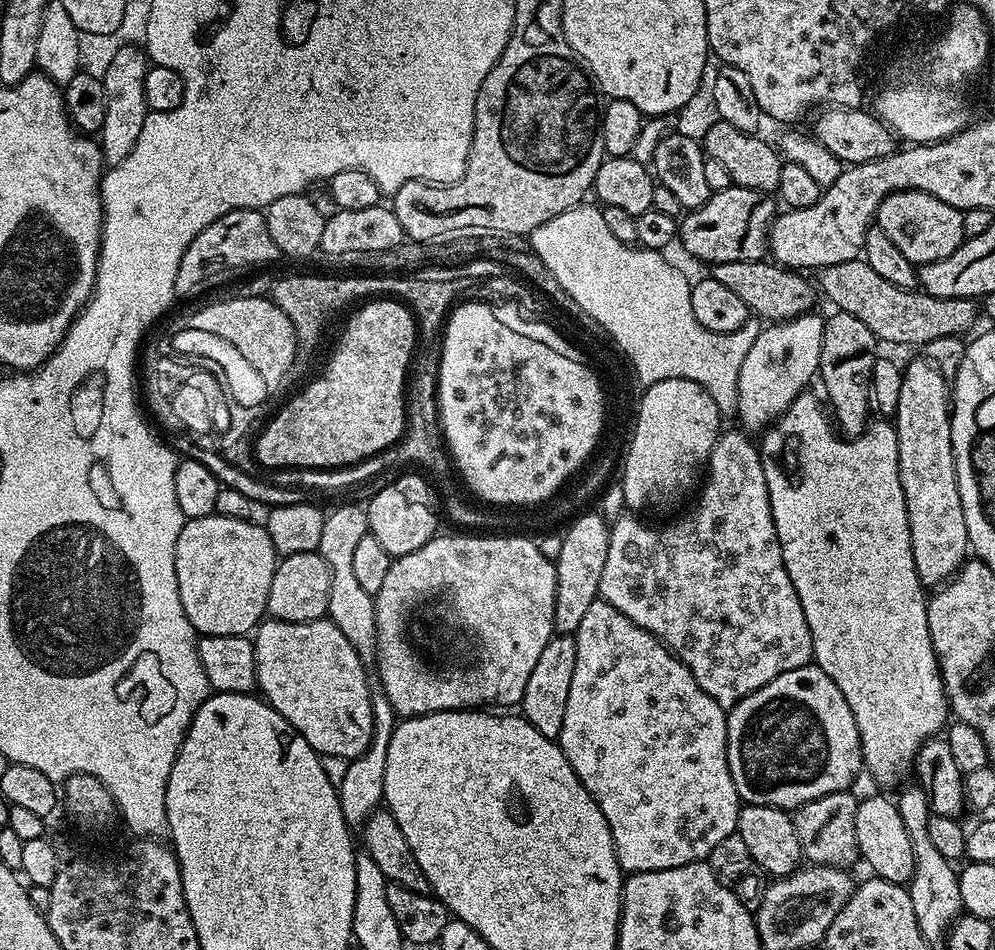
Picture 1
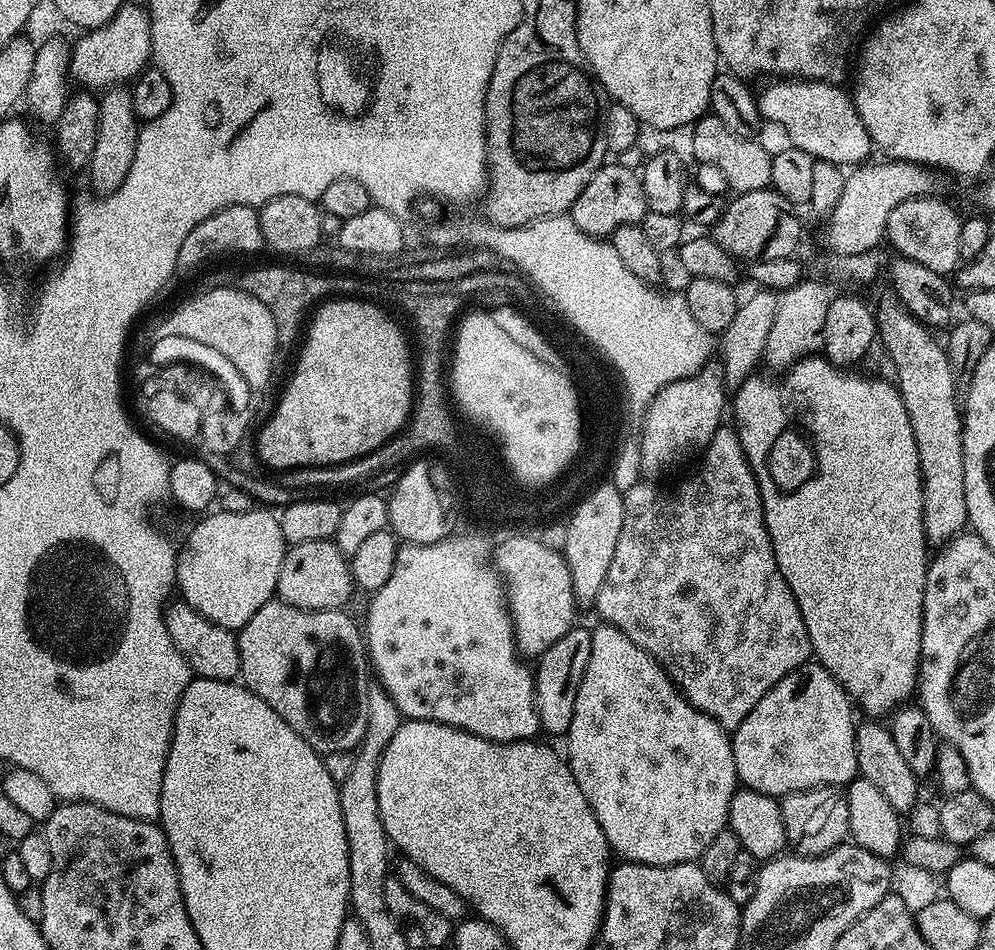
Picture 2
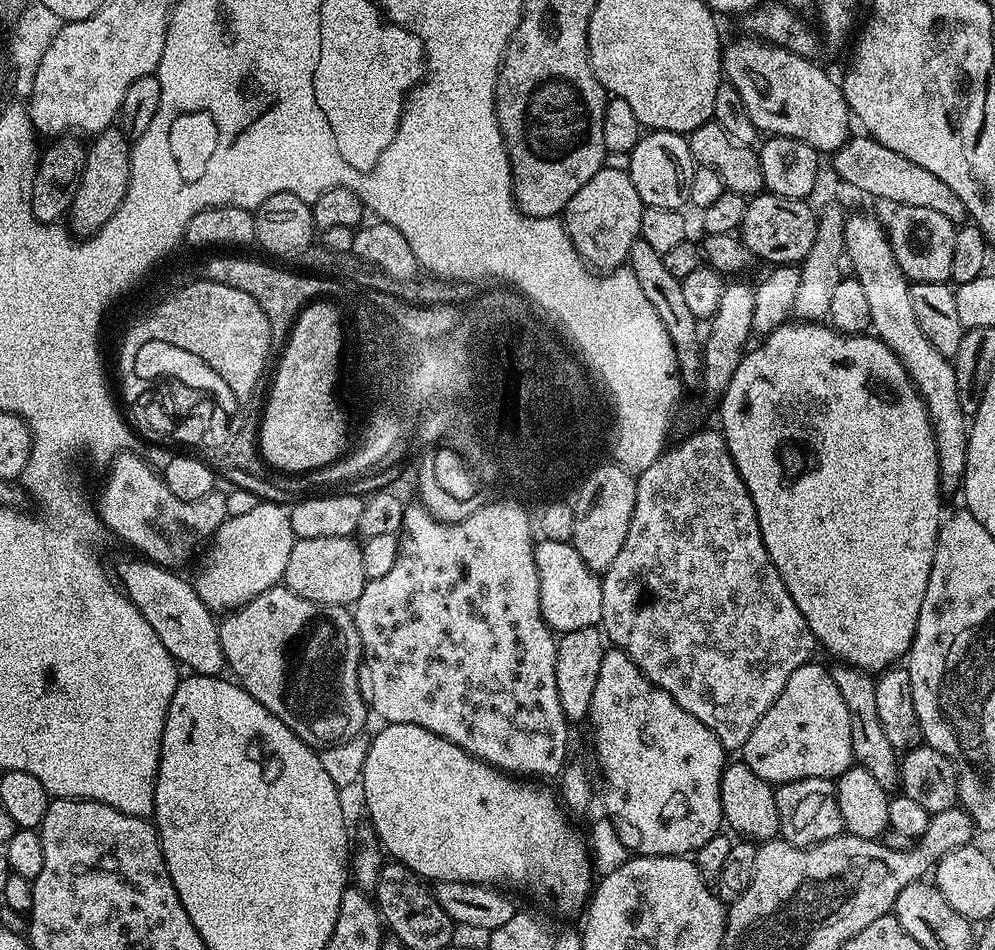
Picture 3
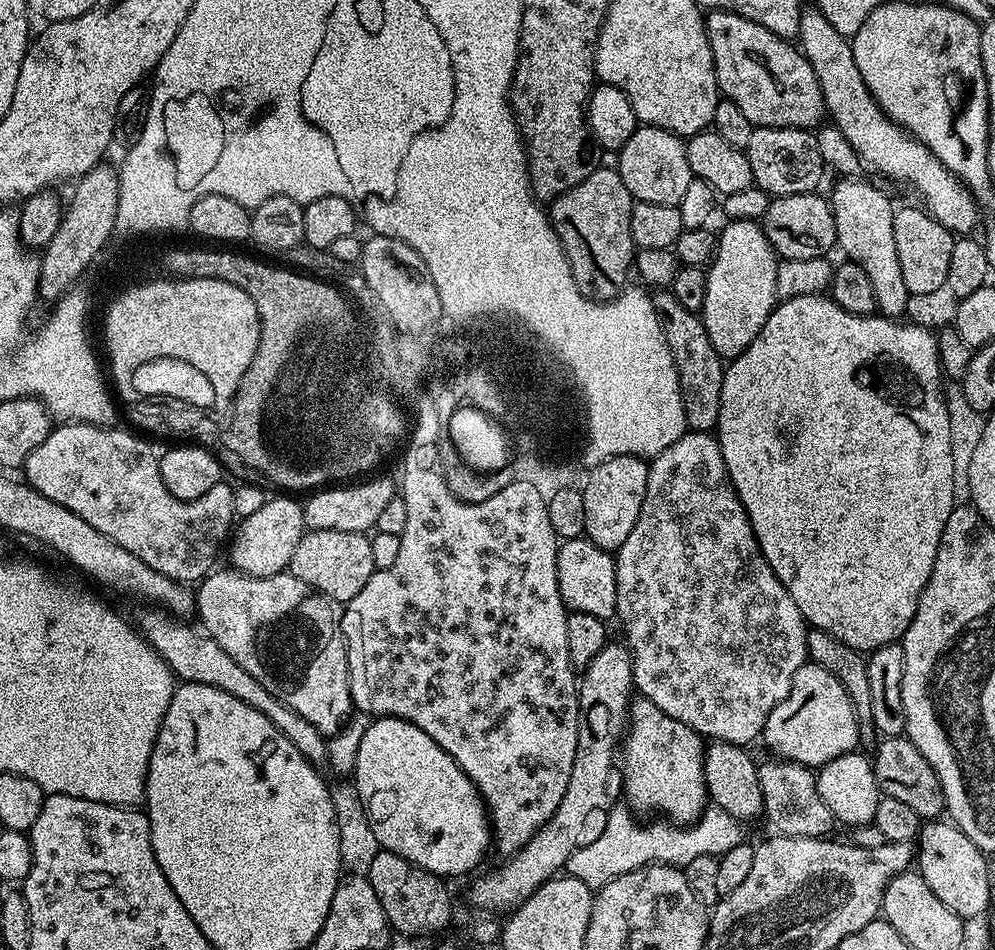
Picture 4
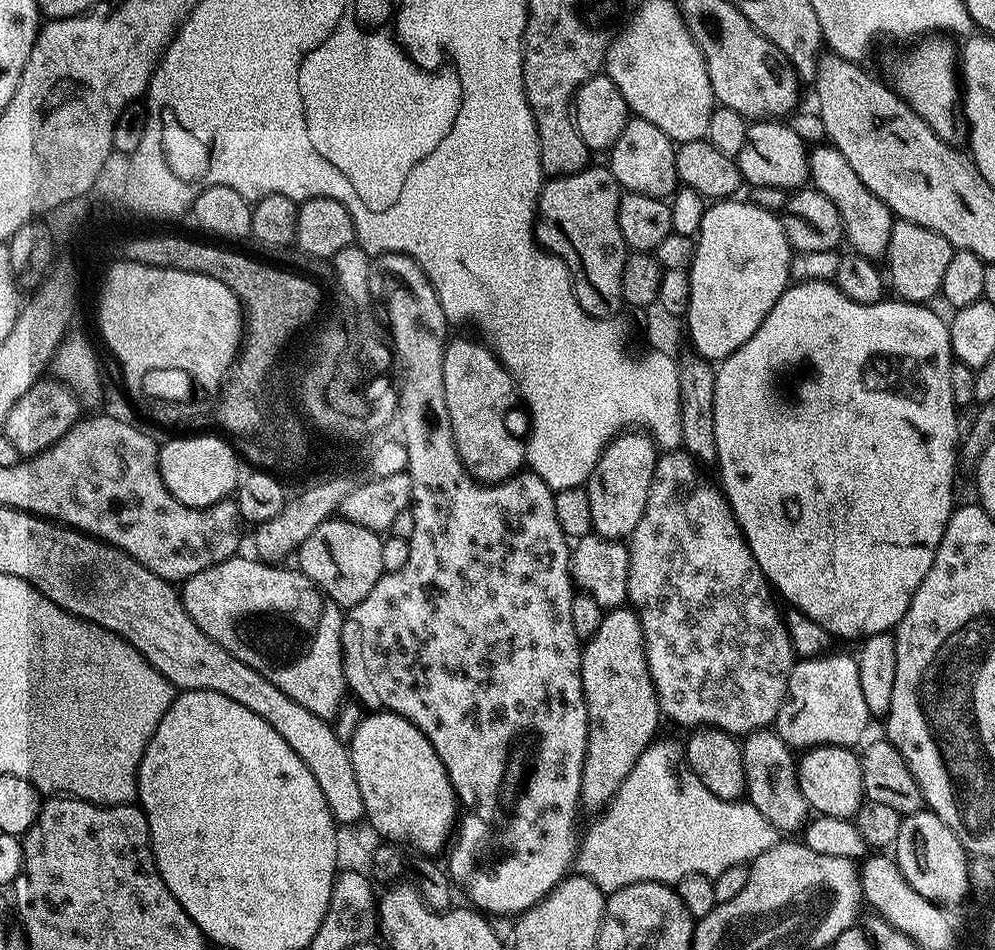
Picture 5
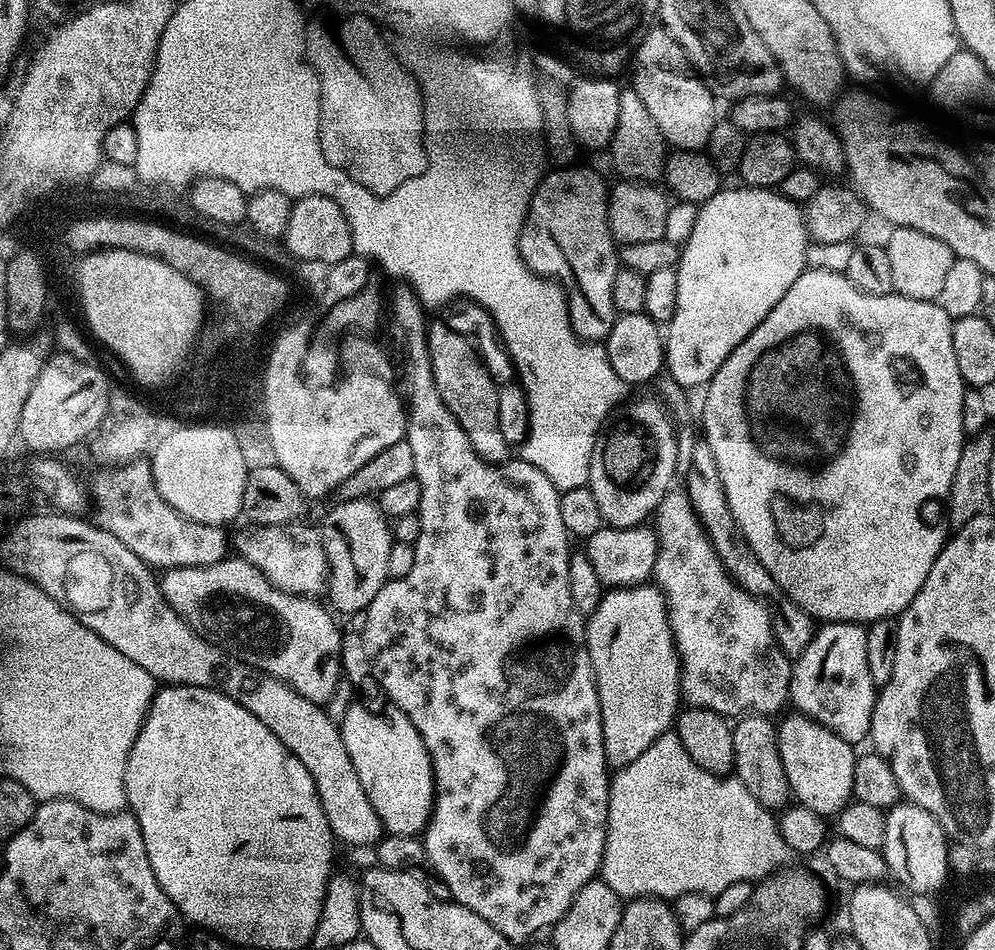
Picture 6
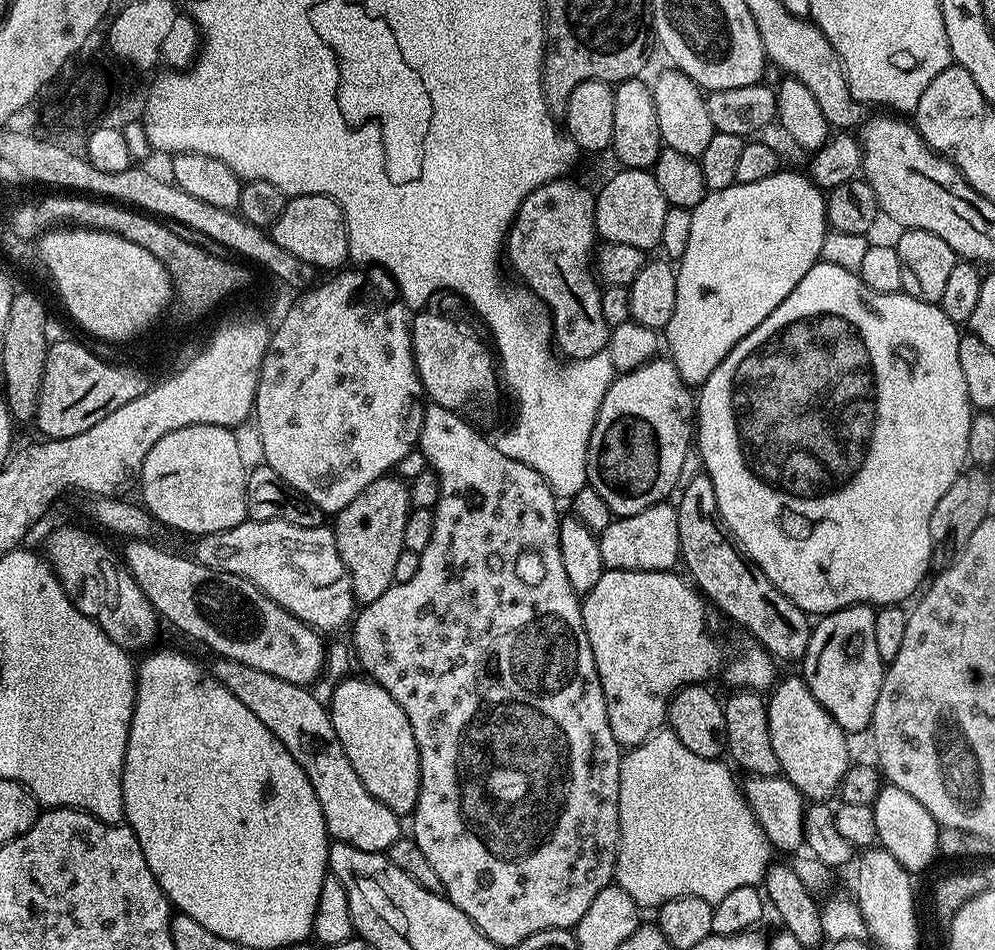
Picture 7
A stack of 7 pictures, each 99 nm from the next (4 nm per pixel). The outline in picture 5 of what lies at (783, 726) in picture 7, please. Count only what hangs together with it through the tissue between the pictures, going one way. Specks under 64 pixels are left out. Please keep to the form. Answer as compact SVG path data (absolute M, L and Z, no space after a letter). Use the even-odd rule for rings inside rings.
M821 744L807 749L799 757L796 765L798 782L813 813L847 820L855 817L861 804L865 803L860 756L852 752L855 751L848 746Z

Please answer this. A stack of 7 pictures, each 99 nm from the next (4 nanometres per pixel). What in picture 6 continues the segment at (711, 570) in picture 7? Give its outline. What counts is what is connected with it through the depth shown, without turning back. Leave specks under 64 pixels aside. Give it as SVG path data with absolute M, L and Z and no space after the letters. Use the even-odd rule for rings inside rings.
M697 439L690 457L690 470L683 473L682 480L684 480L683 491L687 492L690 506L699 518L700 525L704 528L722 566L731 574L739 588L749 592L755 600L759 600L768 609L772 616L772 629L781 650L789 658L800 656L802 650L806 650L809 642L816 637L817 621L782 591L778 582L774 582L770 570L762 566L762 562L746 542L734 514L730 514L730 506L726 502L726 490L722 486L722 474L718 474L718 462L714 462L714 454L704 439Z

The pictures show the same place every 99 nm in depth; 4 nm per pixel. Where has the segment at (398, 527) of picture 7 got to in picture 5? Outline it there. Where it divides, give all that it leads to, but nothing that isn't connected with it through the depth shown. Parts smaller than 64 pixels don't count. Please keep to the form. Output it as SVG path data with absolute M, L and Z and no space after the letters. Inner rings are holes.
M331 518L322 522L304 542L299 544L300 554L299 571L310 578L316 587L328 599L339 604L341 609L353 608L384 575L382 566L382 546L384 545L381 533L360 526L358 522L350 522L343 518Z

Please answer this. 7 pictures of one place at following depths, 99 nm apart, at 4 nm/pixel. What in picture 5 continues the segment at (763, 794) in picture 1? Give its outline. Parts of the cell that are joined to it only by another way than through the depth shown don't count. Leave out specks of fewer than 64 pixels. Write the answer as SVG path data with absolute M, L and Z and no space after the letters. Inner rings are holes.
M834 652L800 658L792 665L792 673L788 675L788 695L775 718L774 731L793 750L807 750L821 744L856 746L865 739L870 713L862 694L859 659L855 655Z

